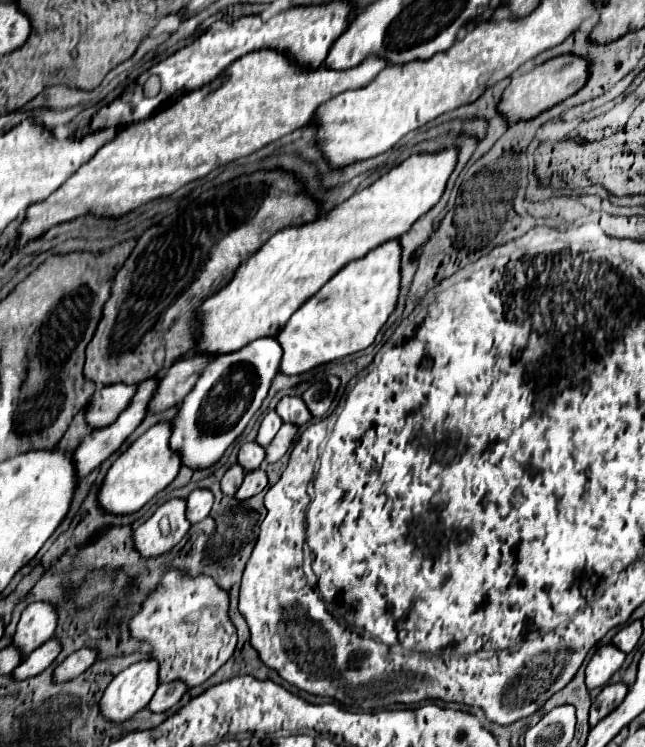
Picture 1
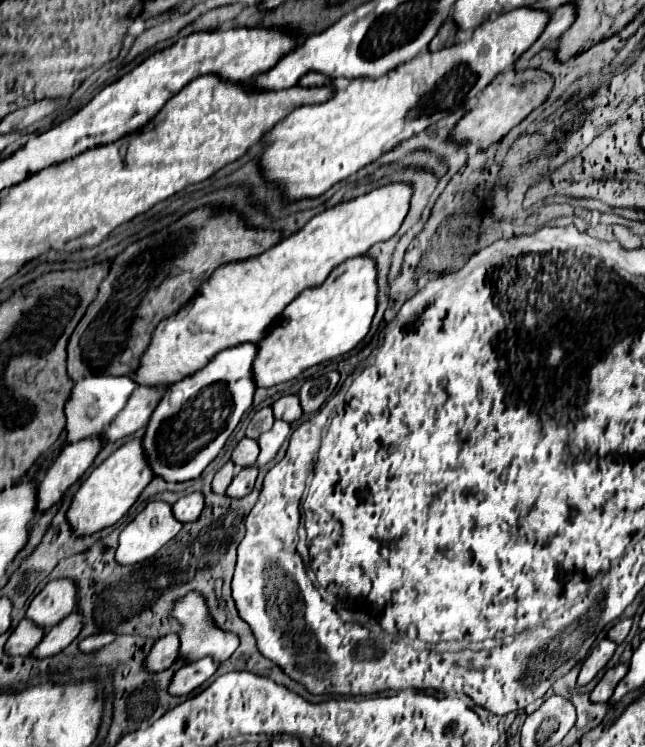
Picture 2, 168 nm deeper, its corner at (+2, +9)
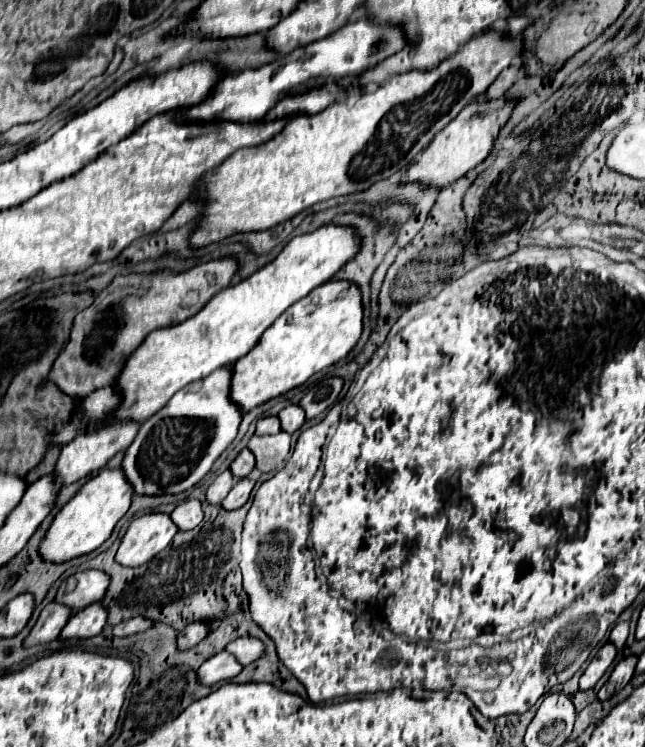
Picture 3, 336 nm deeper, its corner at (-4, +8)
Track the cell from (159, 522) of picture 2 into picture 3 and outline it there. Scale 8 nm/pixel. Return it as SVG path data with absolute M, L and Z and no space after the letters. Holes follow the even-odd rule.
M144 513L136 517L122 537L116 561L126 567L140 567L156 557L178 533L168 513Z

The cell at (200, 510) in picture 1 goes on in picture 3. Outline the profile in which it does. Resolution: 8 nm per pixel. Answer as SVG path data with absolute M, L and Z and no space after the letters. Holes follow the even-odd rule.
M188 499L184 503L180 503L172 513L170 513L172 521L176 523L176 527L180 531L188 531L194 529L196 525L202 523L204 519L204 511L202 511L202 503L196 499Z

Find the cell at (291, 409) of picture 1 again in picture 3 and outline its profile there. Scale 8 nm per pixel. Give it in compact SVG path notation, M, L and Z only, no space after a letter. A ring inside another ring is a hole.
M288 405L278 413L278 419L280 419L284 431L294 433L302 427L302 423L306 421L306 415L304 415L304 409L300 405Z

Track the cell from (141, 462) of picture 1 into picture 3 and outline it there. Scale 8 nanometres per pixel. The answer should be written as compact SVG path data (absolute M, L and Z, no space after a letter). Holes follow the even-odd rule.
M120 467L102 469L96 477L88 479L82 489L58 511L42 541L42 557L46 555L48 561L68 561L72 557L86 555L98 549L112 535L116 523L130 509L132 497L134 487L130 485Z

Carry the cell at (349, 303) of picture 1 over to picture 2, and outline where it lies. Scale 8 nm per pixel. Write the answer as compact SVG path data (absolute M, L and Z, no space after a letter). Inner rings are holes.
M358 256L348 260L348 264L340 264L320 288L308 288L308 292L296 296L258 344L258 356L252 362L256 386L270 388L288 382L310 366L350 352L370 330L376 312L376 292L376 264L366 256Z

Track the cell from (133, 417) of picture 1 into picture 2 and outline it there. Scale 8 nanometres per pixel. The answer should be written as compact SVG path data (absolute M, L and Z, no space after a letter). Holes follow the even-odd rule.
M92 436L70 444L60 452L36 486L36 504L40 514L52 508L62 498L62 494L90 468L92 460L100 452L100 444L102 442L98 436Z

